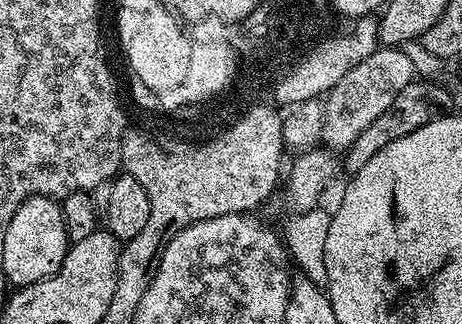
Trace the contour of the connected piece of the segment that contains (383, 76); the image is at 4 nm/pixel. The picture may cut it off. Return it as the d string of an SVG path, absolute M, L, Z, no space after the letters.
M379 46L369 58L354 66L325 96L323 107L322 143L330 151L339 154L348 148L357 137L371 125L376 118L381 118L393 98L405 90L416 79L415 64L399 46Z

